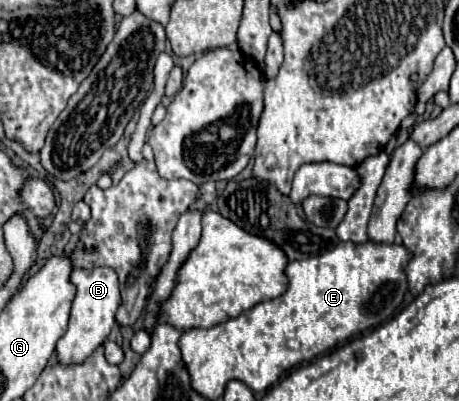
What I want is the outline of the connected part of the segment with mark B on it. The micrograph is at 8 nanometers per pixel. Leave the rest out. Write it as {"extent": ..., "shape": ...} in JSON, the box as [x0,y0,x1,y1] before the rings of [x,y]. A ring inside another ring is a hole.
{"extent":[57,267,121,363],"shape":[[[95,267],[95,269],[75,269],[71,273],[71,281],[77,285],[77,295],[71,305],[71,319],[67,333],[57,343],[59,363],[75,363],[85,361],[109,335],[115,325],[115,313],[121,305],[119,293],[119,277],[111,267]]]}

